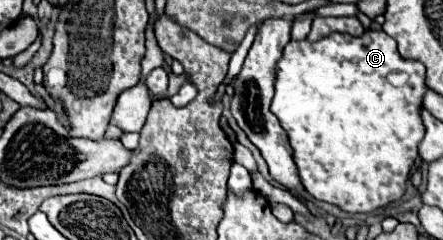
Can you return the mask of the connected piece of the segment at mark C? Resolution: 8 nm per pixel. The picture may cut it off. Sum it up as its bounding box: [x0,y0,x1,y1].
[271,17,427,213]

